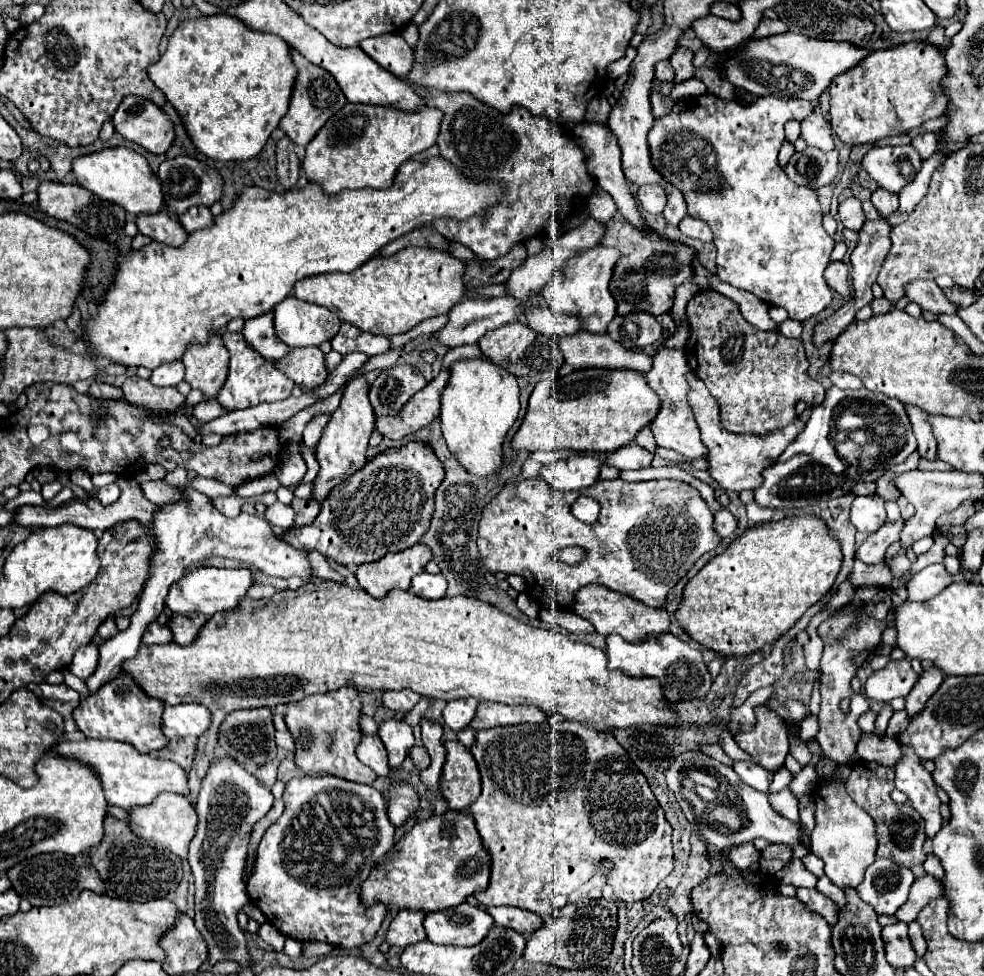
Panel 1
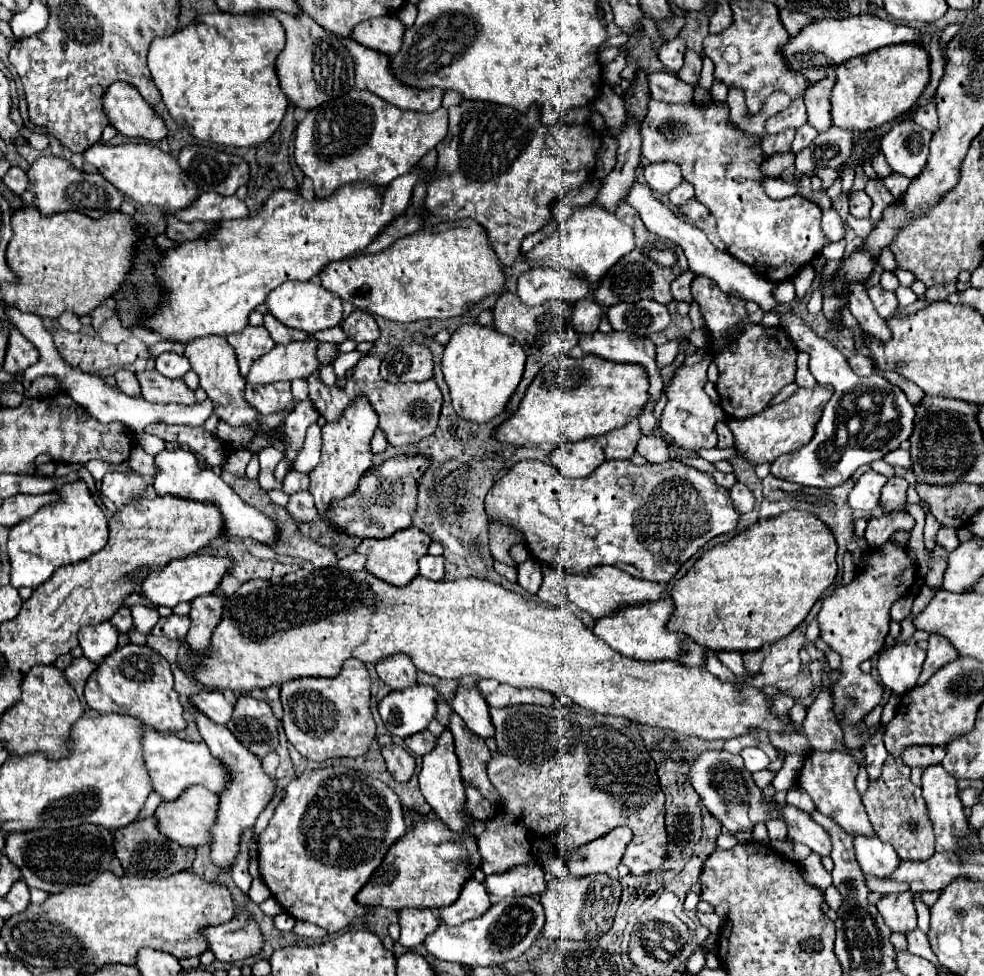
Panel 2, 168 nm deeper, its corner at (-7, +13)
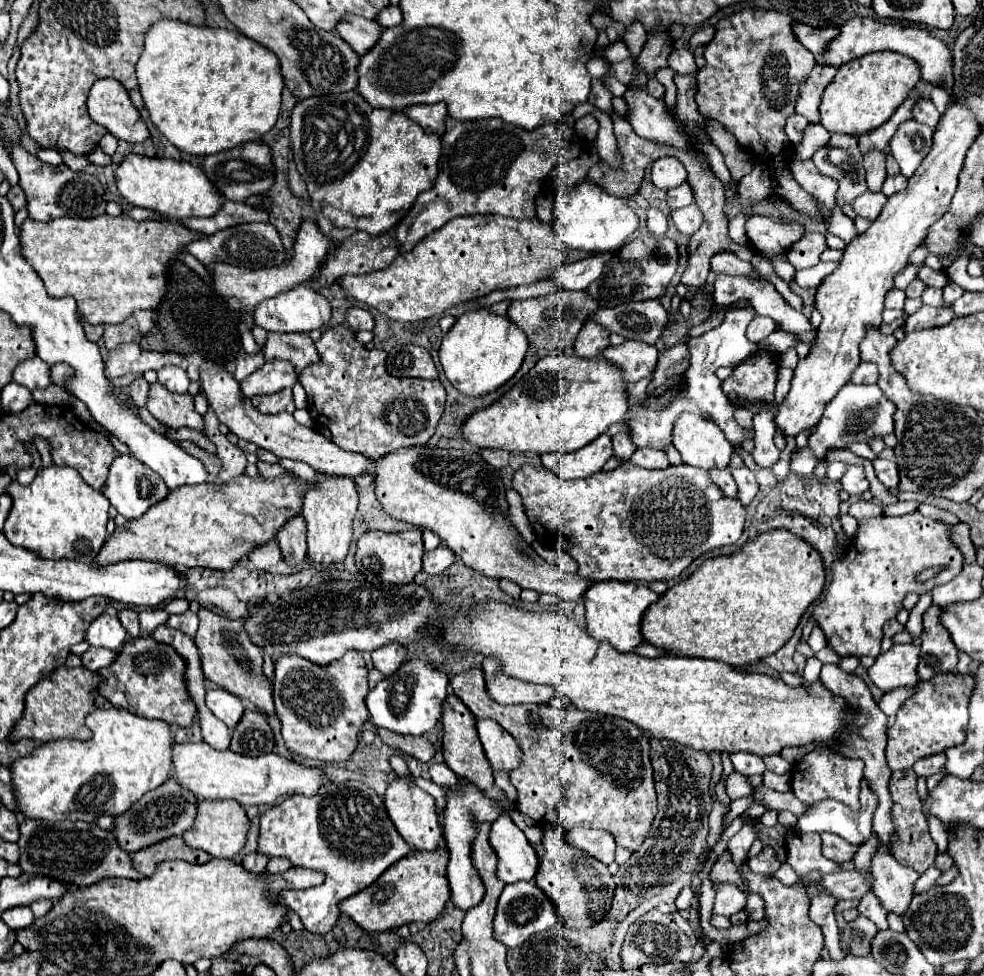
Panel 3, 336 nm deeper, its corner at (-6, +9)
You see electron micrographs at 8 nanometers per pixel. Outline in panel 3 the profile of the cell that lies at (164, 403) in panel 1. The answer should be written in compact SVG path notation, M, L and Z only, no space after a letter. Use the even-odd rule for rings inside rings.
M153 383L149 389L147 399L149 413L167 429L181 429L191 427L201 431L203 429L203 417L193 407L193 397L189 393L171 393L163 389L161 383Z

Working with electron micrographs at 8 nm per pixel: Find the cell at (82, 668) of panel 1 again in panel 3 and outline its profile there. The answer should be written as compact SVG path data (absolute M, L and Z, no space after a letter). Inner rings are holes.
M109 613L99 615L93 621L93 625L87 629L87 641L93 647L119 649L125 639L127 639L127 631L123 629L121 621L115 615L109 615Z

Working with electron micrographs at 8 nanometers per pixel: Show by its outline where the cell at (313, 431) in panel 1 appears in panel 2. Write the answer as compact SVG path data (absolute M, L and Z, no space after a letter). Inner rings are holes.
M312 423L306 431L304 447L302 447L298 459L294 461L294 469L302 471L302 473L310 473L316 467L316 463L320 461L320 449L322 449L322 433L320 433L318 423Z

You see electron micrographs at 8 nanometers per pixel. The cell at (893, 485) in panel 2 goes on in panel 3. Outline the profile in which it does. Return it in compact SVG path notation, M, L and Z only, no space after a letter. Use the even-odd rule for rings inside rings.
M873 459L873 467L875 467L875 475L877 479L887 487L893 489L899 485L899 469L893 461L887 459Z

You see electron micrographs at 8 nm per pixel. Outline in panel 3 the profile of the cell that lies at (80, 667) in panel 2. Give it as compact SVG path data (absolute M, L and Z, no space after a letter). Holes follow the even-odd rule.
M91 647L87 653L81 655L83 659L83 667L91 669L91 671L99 671L103 667L109 667L117 657L117 651L111 649L103 649L103 647Z

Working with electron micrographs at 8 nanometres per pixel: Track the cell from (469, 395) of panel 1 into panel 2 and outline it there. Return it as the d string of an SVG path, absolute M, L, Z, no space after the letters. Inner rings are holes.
M476 323L456 329L444 347L442 357L442 373L450 387L452 407L456 415L478 425L498 417L506 409L522 379L524 361L524 349L510 335L502 335L490 327L480 327Z

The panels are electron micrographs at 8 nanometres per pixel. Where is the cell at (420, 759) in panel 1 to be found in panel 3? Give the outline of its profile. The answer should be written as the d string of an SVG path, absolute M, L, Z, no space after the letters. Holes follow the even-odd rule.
M377 729L379 737L393 749L399 749L419 761L431 761L435 747L425 739L425 737L415 737L415 735L399 735L387 729Z

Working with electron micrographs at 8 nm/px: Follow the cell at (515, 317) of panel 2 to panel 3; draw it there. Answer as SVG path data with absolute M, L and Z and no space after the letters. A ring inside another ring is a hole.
M561 289L547 297L531 297L523 301L513 301L509 307L509 317L525 331L531 345L539 349L563 351L567 347L573 347L579 329L595 313L595 309L597 309L597 301L589 297L585 291Z

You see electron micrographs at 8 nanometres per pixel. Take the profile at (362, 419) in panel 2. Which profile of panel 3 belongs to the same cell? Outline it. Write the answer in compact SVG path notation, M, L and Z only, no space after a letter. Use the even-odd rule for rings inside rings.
M323 477L323 485L315 485L303 501L303 517L307 521L307 559L317 565L333 565L347 557L353 517L357 511L357 489L347 477Z

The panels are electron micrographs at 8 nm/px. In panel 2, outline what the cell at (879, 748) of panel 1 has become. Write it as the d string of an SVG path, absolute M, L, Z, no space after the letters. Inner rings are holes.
M910 745L902 751L902 761L908 767L928 767L936 765L944 759L944 747L930 747L930 745Z

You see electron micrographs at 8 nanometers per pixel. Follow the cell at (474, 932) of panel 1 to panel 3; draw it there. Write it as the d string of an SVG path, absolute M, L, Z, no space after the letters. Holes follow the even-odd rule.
M459 777L457 787L445 789L445 799L447 799L447 805L445 805L445 817L443 817L443 831L445 831L445 841L447 841L447 849L449 849L447 879L451 885L451 901L455 905L459 905L459 909L467 911L471 905L477 905L485 893L483 881L471 863L471 845L477 837L477 825L499 817L501 805L495 799L489 799L477 785L473 785L471 781L467 781L463 777Z

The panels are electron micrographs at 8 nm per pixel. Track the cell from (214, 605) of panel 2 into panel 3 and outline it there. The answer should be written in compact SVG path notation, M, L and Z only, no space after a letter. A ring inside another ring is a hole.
M205 607L199 609L199 631L195 635L195 643L201 653L203 673L217 687L237 695L239 699L249 701L257 711L265 715L273 715L273 689L269 679L263 675L263 653L259 653L257 645L251 643L249 635L243 631L241 621L225 619Z

